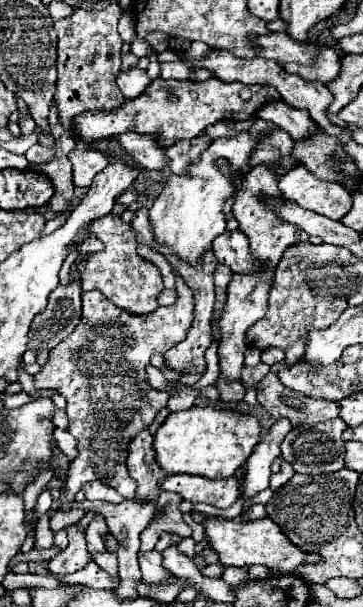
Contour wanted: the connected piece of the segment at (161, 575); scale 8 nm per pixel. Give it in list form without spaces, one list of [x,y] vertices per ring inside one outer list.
[[[157,551],[139,553],[143,583],[167,583],[171,579],[171,573],[161,567],[161,561],[163,561],[163,557]]]

